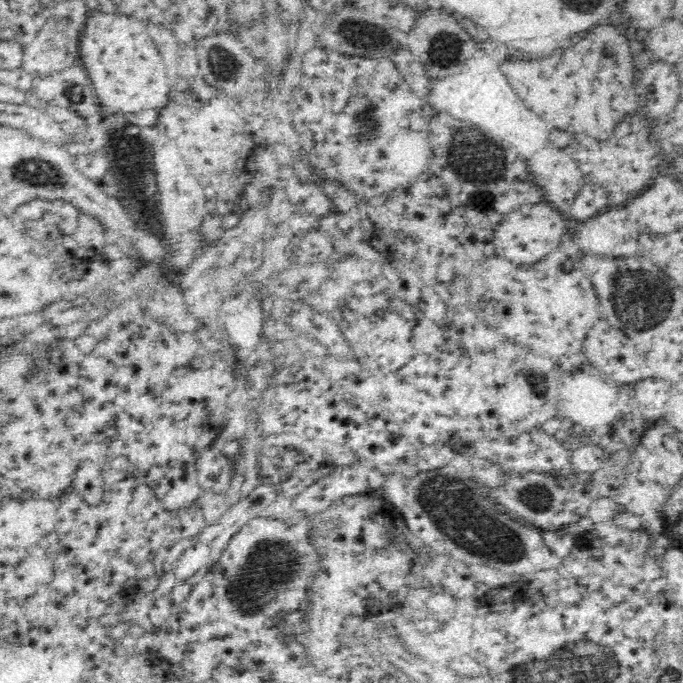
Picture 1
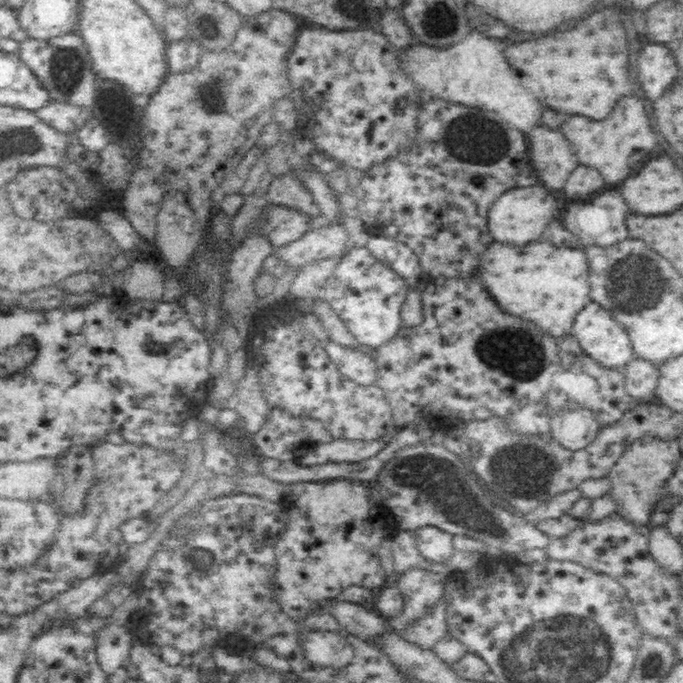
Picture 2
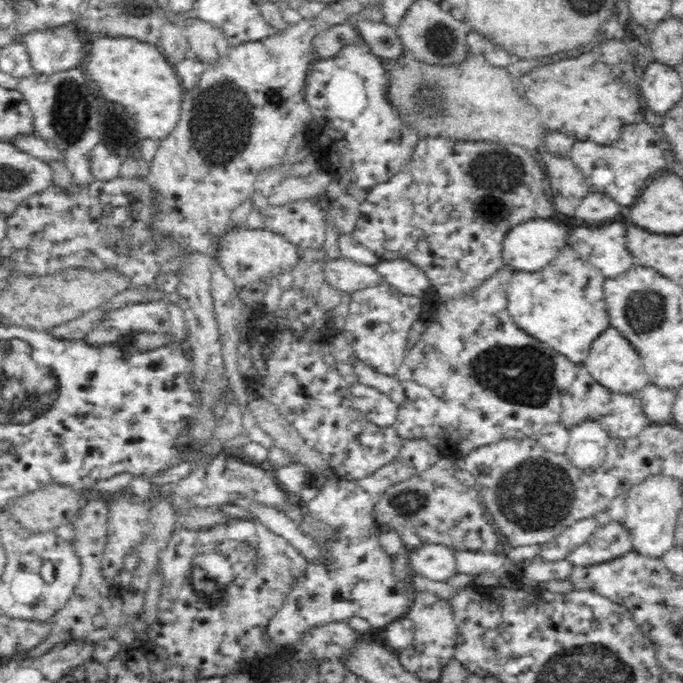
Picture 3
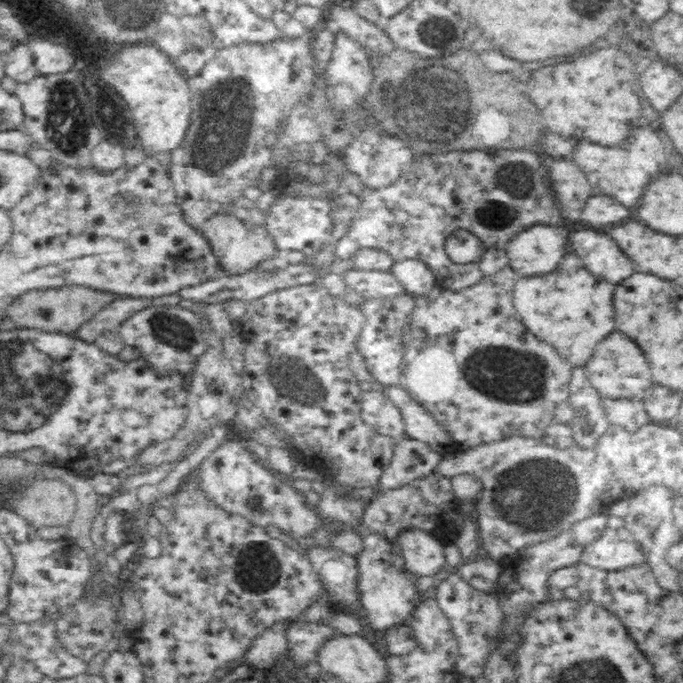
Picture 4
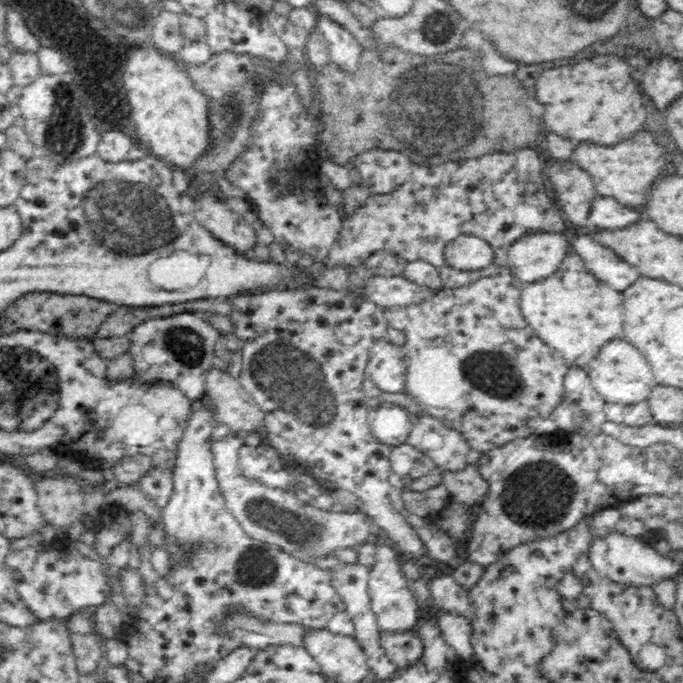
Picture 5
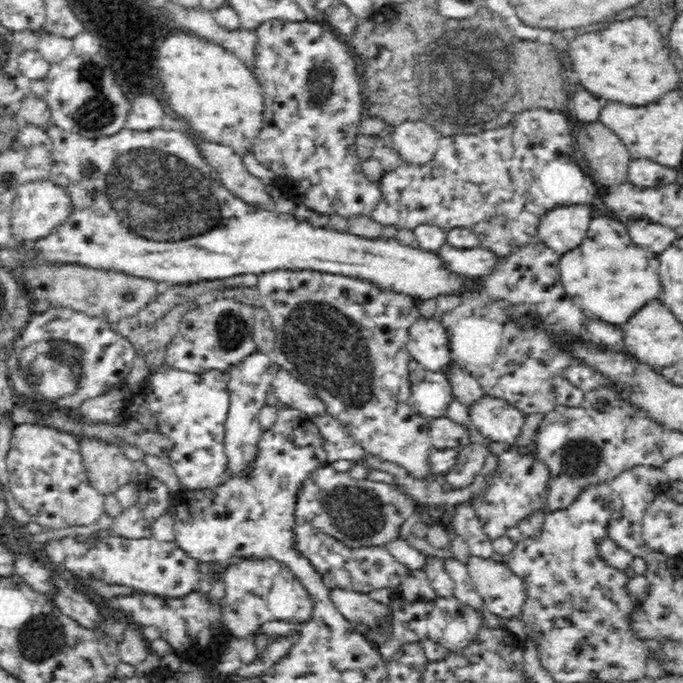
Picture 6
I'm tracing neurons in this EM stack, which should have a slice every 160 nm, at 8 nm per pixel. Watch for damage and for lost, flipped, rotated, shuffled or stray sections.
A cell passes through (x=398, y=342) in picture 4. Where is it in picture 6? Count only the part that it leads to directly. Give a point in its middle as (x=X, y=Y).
(x=427, y=341)

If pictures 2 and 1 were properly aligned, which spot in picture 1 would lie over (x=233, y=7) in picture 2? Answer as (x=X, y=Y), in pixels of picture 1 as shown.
(x=236, y=37)

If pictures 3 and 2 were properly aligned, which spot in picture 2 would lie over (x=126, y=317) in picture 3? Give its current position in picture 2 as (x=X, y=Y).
(x=117, y=285)

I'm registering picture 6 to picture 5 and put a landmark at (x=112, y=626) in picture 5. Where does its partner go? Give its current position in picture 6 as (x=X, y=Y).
(x=157, y=600)

